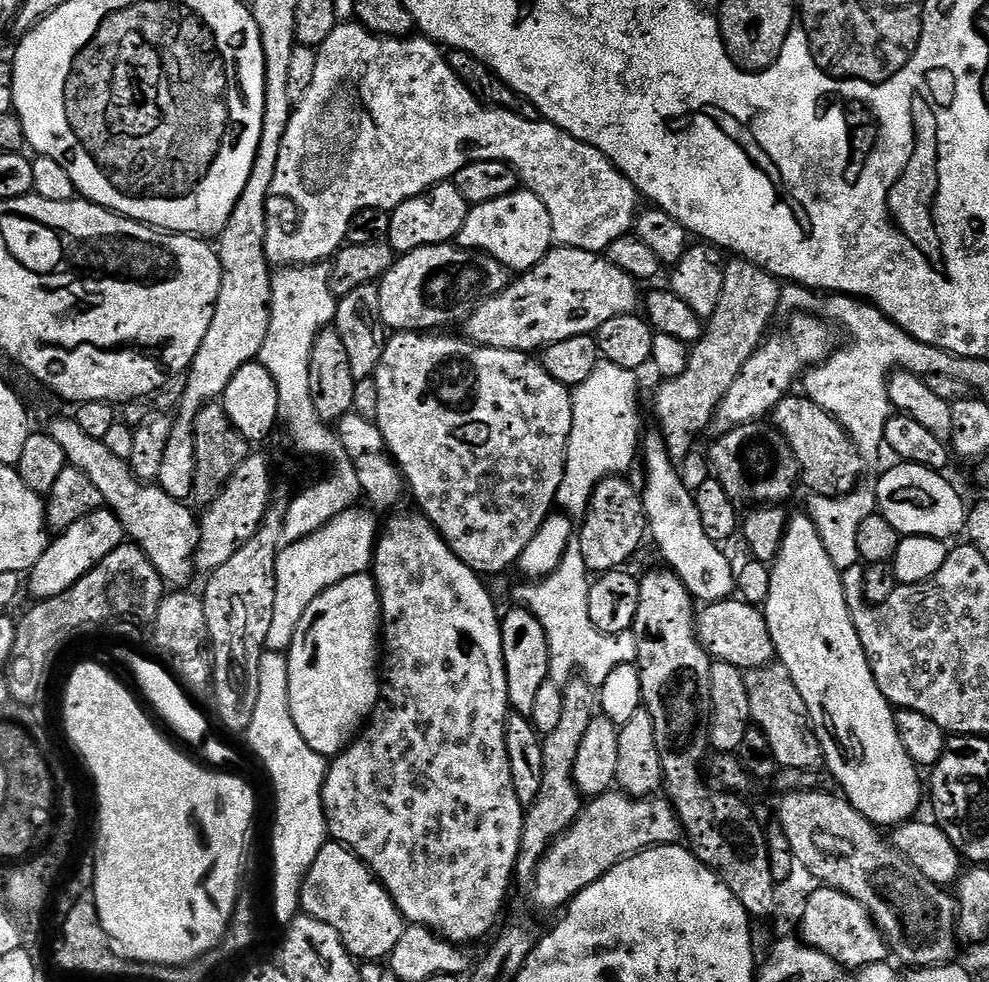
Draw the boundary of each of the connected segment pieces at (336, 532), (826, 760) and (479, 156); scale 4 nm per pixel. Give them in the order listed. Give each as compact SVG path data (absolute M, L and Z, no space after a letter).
M363 507L348 508L330 519L324 527L277 553L274 610L270 618L270 630L264 639L267 651L287 653L294 630L310 602L338 581L363 575L371 569L380 524L376 522L376 514Z
M807 514L793 515L789 519L780 553L770 572L767 577L769 596L762 611L770 626L770 638L776 647L779 663L790 674L794 686L798 686L802 702L806 702L808 717L812 719L812 728L824 752L823 763L827 771L831 772L848 803L853 804L870 823L877 826L907 824L919 813L916 811L920 808L922 772L910 754L906 754L906 746L902 746L902 738L898 738L896 712L882 690L878 690L878 682L874 682L874 674L866 662L862 642L846 606L841 569L830 562L830 554L826 554L826 546L822 546L822 538L818 538L818 530Z
M340 22L330 34L330 38L326 38L326 42L320 44L315 56L316 65L312 68L312 77L309 78L308 84L306 83L304 97L293 107L292 117L286 126L286 134L282 134L282 146L278 150L278 166L274 170L274 182L268 198L268 225L264 239L264 249L268 255L269 265L307 266L335 257L348 239L350 218L354 218L354 214L367 208L394 209L402 202L422 194L427 188L434 187L435 184L451 181L458 174L458 170L462 170L467 164L472 164L475 160L500 160L503 164L509 164L513 168L517 177L522 181L523 187L527 191L533 192L542 202L542 206L546 206L552 223L552 234L557 245L565 248L581 248L587 252L603 253L618 238L629 235L633 231L638 215L636 187L598 149L574 138L556 124L550 124L543 118L527 120L526 117L519 116L519 111L516 110L499 106L485 106L478 99L476 93L470 91L456 77L455 70L448 65L441 45L423 35L416 34L411 38L376 36L373 32L364 29L361 24Z

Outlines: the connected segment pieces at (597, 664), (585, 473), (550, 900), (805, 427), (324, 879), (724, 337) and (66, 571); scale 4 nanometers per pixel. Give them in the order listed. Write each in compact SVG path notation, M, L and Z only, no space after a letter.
M573 542L562 554L558 566L549 576L528 582L516 596L521 605L542 622L548 639L548 674L550 679L561 686L579 674L593 686L601 686L610 677L615 667L636 664L638 646L631 631L620 636L607 636L594 622L590 622L590 573L582 558L579 543Z
M601 359L597 364L594 374L586 378L577 388L571 389L572 393L572 429L568 439L568 453L566 466L562 474L562 486L558 486L555 507L561 513L572 518L583 517L588 510L588 503L596 487L608 476L617 471L621 464L628 468L632 463L637 463L638 453L642 448L642 431L640 432L640 404L636 401L636 372L626 370L622 366L614 366L614 362Z
M619 790L606 791L589 799L568 831L549 846L530 881L532 900L540 908L563 909L586 886L598 882L598 878L629 856L661 844L680 844L681 840L680 820L667 799L637 798Z
M789 394L772 409L770 420L796 456L803 487L817 492L817 497L847 496L861 483L860 475L866 467L864 457L856 448L855 442L848 437L847 430L813 400L800 394Z
M325 842L322 850L318 850L316 861L310 866L300 888L300 907L303 915L318 918L326 922L326 926L334 926L346 950L360 962L380 962L387 958L398 944L398 938L402 938L406 927L403 914L375 874L350 849L335 842Z
M732 258L724 264L724 281L722 282L722 298L718 298L718 310L707 321L704 334L691 345L688 353L688 365L678 378L670 378L661 383L656 392L656 420L660 423L659 435L664 437L664 445L672 455L673 461L679 462L688 457L697 447L696 439L713 423L716 410L726 398L730 386L734 386L734 378L742 374L742 366L752 357L769 335L768 327L772 319L780 312L780 290L782 284L764 268L751 264L743 258Z
M107 507L99 508L97 512L86 514L86 518L78 518L74 526L59 533L49 543L48 549L34 562L31 572L26 576L26 592L29 592L36 602L43 602L55 596L64 596L71 590L87 572L104 561L120 544L125 543L126 537L122 522Z

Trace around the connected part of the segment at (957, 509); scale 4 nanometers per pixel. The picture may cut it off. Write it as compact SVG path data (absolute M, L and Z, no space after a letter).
M893 463L893 468L874 484L876 493L876 506L879 515L894 526L894 530L900 532L901 537L906 536L929 536L939 540L951 541L951 536L961 535L965 531L966 505L964 500L956 493L956 488L939 471L931 468L923 468L917 464Z

